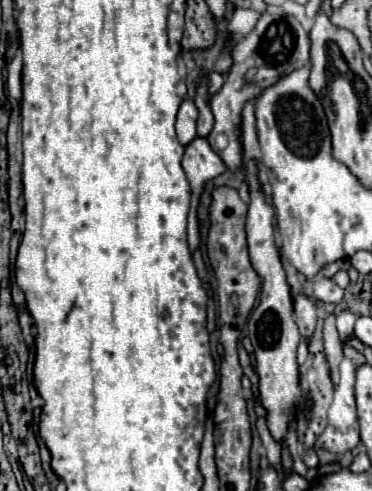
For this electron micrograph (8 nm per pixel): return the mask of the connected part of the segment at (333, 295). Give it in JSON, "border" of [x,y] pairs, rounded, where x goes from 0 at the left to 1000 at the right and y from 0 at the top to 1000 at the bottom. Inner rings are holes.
{"border":[[[855,560],[844,568],[844,605],[855,613],[871,613],[871,617],[914,617],[919,613],[919,601],[925,593],[882,564],[866,564]]]}

